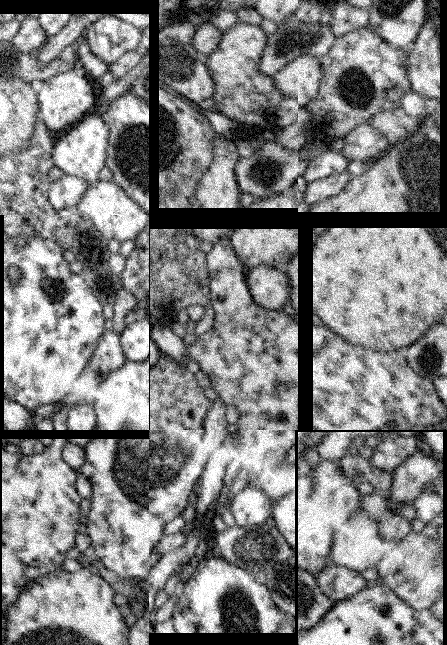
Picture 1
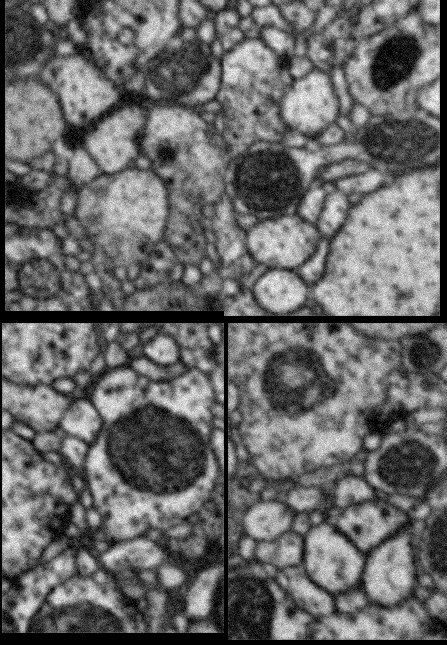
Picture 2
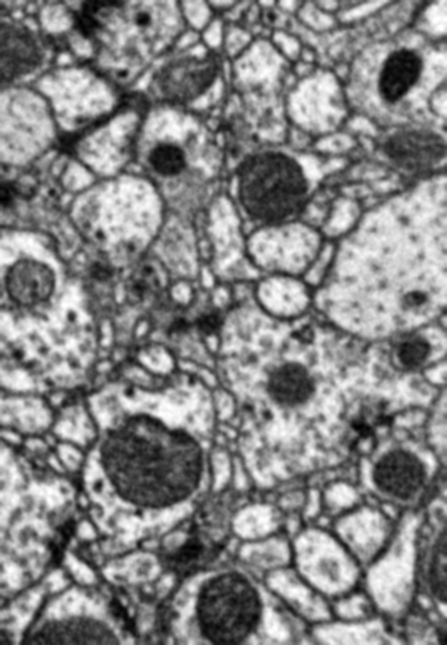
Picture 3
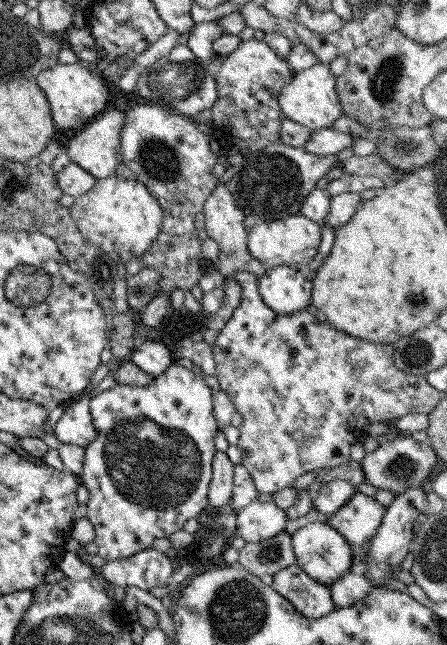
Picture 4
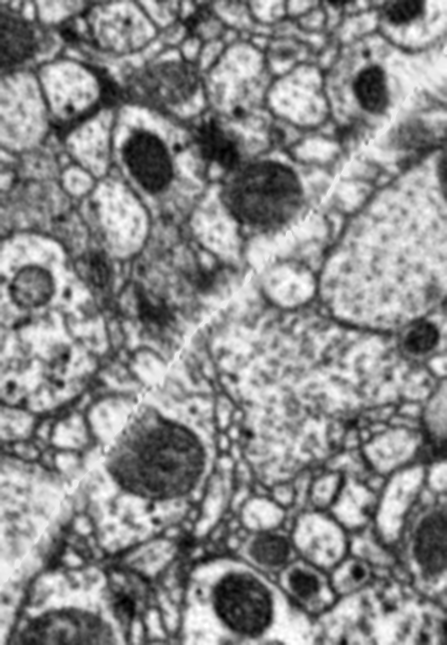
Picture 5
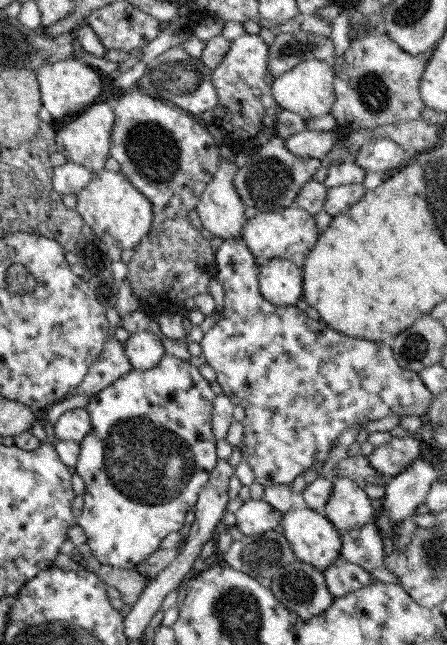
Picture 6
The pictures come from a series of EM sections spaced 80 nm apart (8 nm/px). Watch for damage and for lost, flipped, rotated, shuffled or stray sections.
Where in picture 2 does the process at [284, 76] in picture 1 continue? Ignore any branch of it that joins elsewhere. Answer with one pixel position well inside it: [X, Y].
[311, 105]

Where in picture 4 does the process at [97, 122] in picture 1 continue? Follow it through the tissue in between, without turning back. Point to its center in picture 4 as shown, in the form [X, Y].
[96, 148]

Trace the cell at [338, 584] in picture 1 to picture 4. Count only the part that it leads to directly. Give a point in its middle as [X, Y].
[354, 586]

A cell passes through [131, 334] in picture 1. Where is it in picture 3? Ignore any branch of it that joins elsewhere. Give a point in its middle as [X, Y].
[157, 359]

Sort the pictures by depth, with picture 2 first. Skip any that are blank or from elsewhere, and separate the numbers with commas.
2, 3, 4, 5, 6, 1

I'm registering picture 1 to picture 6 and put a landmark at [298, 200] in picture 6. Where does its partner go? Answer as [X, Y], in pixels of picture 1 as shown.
[296, 193]

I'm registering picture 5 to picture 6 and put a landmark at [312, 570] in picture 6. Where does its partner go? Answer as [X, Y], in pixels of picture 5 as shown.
[316, 565]

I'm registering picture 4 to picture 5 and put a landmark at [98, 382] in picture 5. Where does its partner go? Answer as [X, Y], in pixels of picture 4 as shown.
[100, 374]

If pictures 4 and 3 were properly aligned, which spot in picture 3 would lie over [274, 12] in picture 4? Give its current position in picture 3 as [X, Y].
[278, 8]

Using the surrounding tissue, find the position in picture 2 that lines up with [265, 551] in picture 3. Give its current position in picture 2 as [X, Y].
[276, 549]

